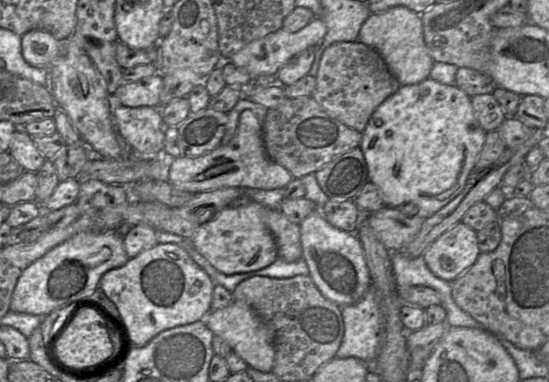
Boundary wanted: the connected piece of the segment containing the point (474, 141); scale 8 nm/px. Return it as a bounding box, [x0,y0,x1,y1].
[359,77,487,219]

